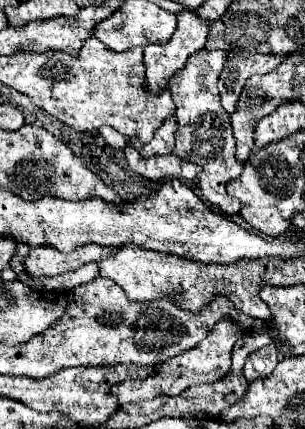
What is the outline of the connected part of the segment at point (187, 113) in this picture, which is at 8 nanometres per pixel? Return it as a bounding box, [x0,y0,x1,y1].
[170,50,242,214]

